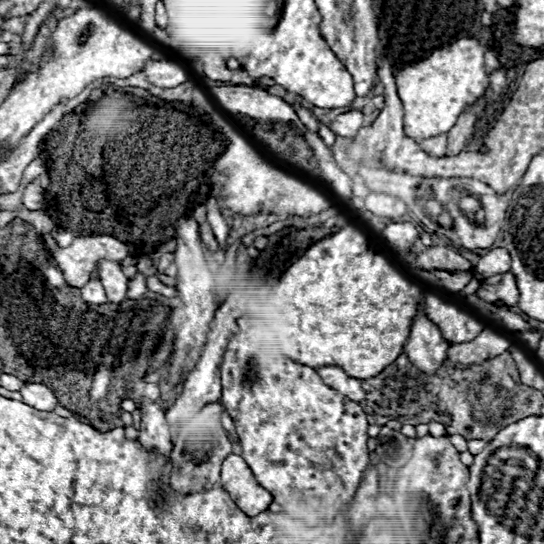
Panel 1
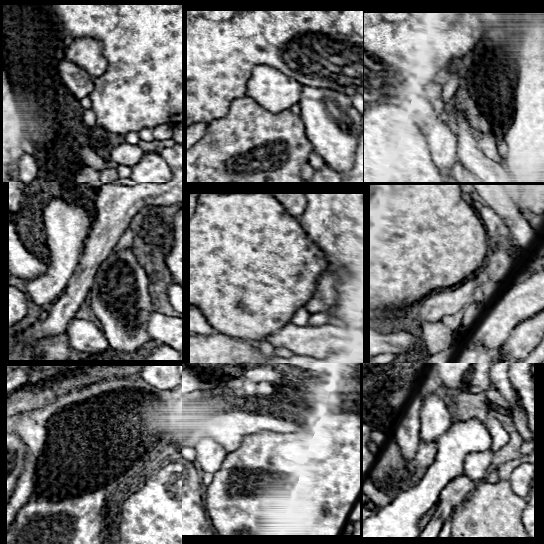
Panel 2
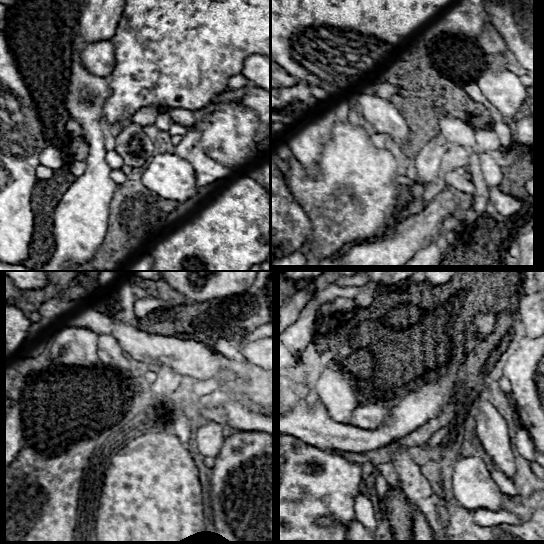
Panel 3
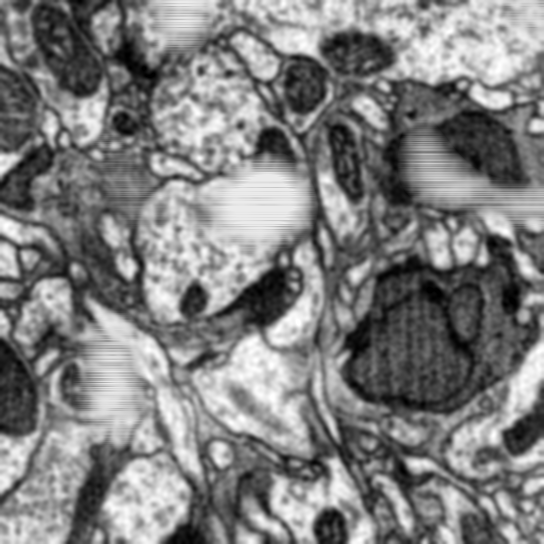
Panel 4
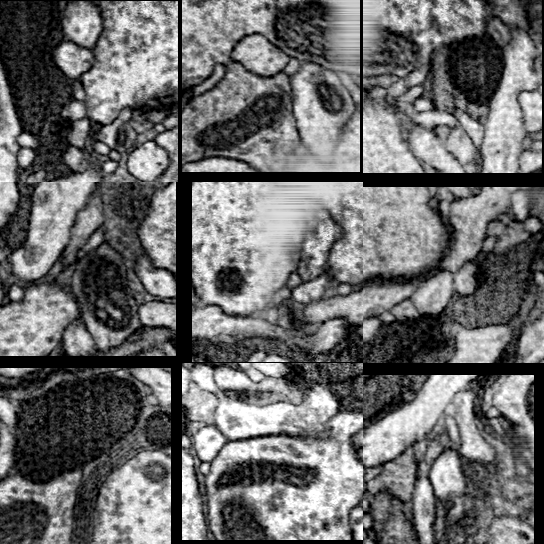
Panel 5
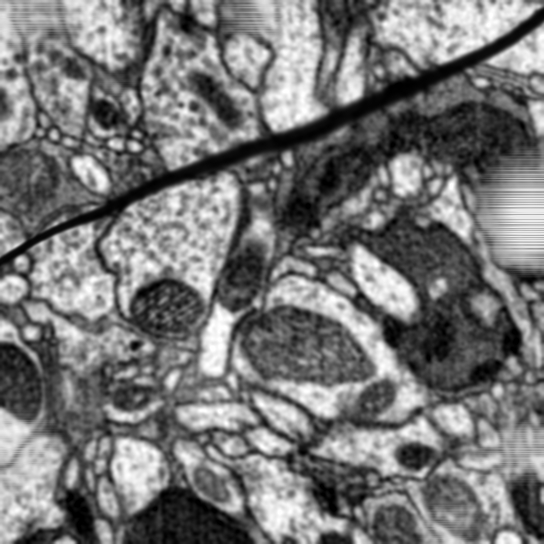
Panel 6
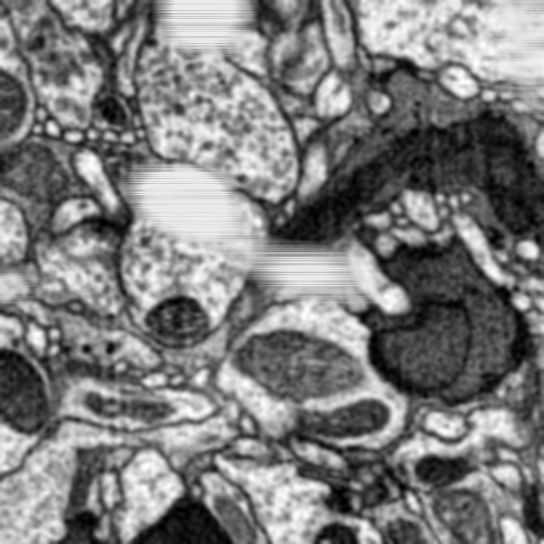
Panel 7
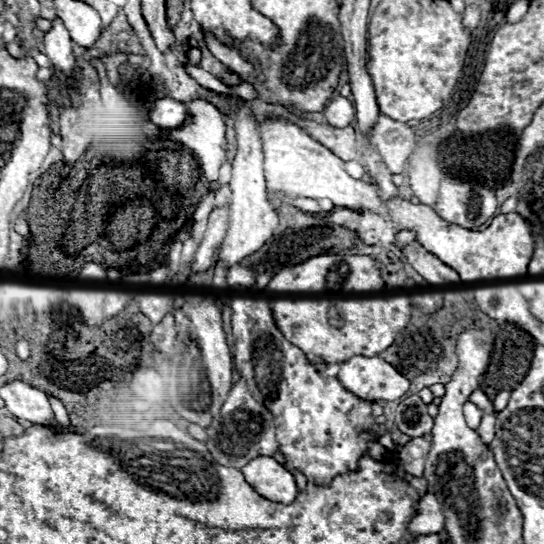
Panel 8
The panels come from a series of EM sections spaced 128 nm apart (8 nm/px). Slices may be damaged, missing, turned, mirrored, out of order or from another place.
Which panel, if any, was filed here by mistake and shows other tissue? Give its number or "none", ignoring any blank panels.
none

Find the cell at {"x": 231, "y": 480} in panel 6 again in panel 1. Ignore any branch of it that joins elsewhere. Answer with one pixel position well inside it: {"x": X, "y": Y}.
{"x": 347, "y": 18}

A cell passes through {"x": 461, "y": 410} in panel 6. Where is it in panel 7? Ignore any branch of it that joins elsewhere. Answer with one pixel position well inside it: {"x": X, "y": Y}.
{"x": 449, "y": 426}

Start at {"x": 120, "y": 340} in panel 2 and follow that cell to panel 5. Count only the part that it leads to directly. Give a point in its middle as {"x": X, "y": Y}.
{"x": 101, "y": 284}

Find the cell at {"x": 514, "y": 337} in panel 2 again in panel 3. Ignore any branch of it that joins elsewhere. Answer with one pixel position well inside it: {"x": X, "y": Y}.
{"x": 538, "y": 310}

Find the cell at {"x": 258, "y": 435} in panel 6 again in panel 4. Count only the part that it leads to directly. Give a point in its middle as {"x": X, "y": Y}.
{"x": 221, "y": 452}

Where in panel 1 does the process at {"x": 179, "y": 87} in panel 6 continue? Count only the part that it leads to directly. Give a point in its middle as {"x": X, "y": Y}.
{"x": 306, "y": 442}

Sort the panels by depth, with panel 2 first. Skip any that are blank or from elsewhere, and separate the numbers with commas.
2, 5, 3, 8, 4, 1, 7, 6

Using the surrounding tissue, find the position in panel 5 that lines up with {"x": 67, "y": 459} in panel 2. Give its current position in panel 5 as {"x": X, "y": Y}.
{"x": 44, "y": 448}

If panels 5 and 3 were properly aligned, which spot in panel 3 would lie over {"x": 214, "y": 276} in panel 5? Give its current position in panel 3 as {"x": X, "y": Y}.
{"x": 186, "y": 257}

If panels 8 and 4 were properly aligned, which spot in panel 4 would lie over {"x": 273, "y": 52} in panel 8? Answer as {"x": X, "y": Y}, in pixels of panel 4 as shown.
{"x": 288, "y": 500}

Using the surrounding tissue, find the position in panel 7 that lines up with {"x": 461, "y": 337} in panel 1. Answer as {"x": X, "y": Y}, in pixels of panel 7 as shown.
{"x": 81, "y": 235}

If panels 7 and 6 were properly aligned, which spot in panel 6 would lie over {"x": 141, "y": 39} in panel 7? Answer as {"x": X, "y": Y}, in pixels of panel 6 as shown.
{"x": 147, "y": 51}

